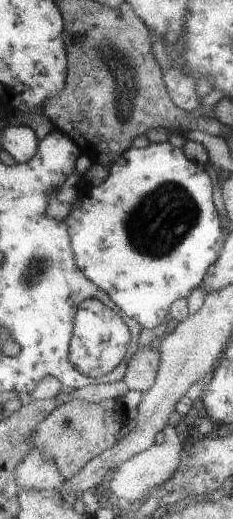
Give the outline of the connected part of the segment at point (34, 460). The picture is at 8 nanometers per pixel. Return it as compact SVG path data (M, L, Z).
M35 448L16 469L16 482L28 490L57 490L66 483L56 463Z

